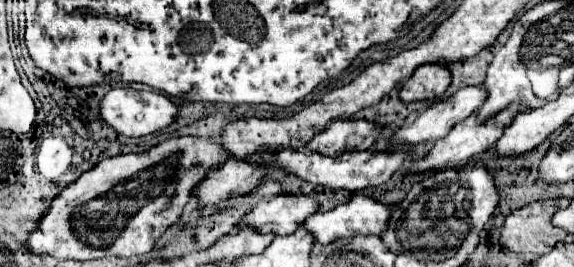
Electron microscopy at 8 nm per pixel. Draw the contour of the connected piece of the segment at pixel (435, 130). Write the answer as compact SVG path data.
M467 86L457 90L453 96L449 96L443 102L431 104L427 110L413 112L407 116L405 124L393 134L393 142L407 142L407 144L419 144L419 142L429 142L429 140L439 140L445 138L455 124L461 120L469 118L475 110L481 108L481 104L487 100L487 88L485 86Z

